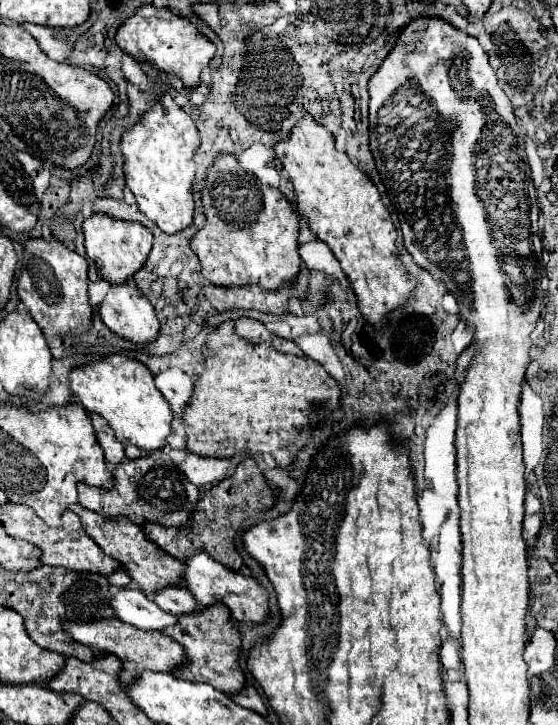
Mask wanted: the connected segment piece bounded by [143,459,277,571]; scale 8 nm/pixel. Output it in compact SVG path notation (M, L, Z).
M249 459L237 467L233 477L223 479L211 491L201 495L197 509L193 513L193 521L187 527L163 527L163 525L155 525L155 523L149 523L149 525L145 523L143 529L145 529L145 535L171 557L185 561L185 557L193 557L193 553L205 551L215 561L223 563L225 567L239 571L243 567L243 559L235 547L235 535L239 533L243 523L247 523L249 519L257 517L259 513L263 513L267 509L271 509L275 503L277 503L275 491L265 481L257 463L253 459Z

